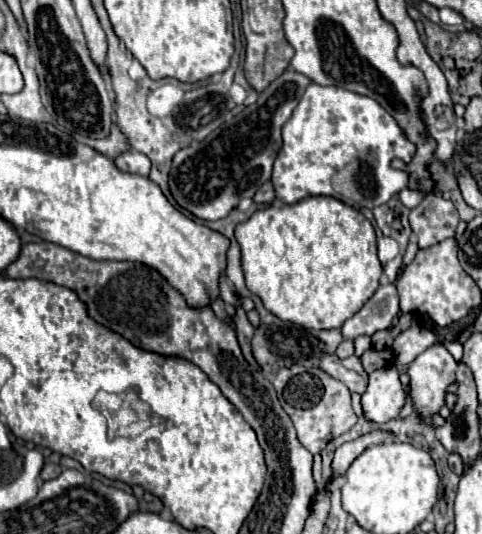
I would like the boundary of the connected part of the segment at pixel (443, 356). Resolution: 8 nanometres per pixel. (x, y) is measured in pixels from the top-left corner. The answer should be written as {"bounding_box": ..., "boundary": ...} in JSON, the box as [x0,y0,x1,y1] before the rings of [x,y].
{"bounding_box":[408,345,458,419],"boundary":[[[432,345],[422,351],[408,369],[412,385],[416,385],[416,411],[428,419],[444,405],[446,387],[454,383],[458,363],[444,345]]]}

